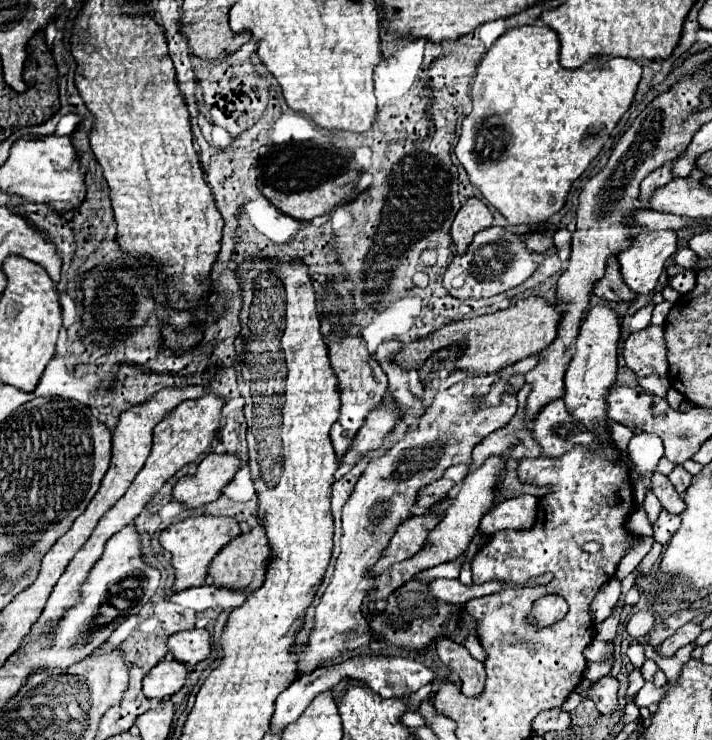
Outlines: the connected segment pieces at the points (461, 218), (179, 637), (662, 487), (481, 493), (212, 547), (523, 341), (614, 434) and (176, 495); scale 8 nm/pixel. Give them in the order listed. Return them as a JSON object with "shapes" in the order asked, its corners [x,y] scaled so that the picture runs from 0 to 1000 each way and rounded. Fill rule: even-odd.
{"shapes":[[[[659,268],[653,278],[647,278],[647,286],[639,292],[639,300],[633,305],[633,322],[636,322],[636,338],[642,346],[653,343],[659,330],[664,327],[667,316],[692,305],[692,292],[687,281],[670,270]]],[[[260,851],[249,854],[235,865],[237,881],[260,897],[263,903],[274,903],[274,897],[291,892],[296,886],[296,859],[291,851]]],[[[920,638],[920,641],[917,641],[917,649],[914,649],[914,662],[917,662],[917,668],[926,673],[928,684],[931,684],[937,692],[942,692],[942,695],[956,695],[956,692],[962,689],[962,678],[959,678],[959,673],[956,673],[956,668],[948,665],[948,659],[945,659],[945,654],[940,651],[937,643]]],[[[690,616],[684,624],[678,624],[676,627],[676,632],[670,632],[670,635],[664,635],[656,646],[653,646],[653,651],[650,651],[650,657],[647,657],[647,662],[645,662],[645,668],[642,668],[642,673],[633,678],[633,686],[628,689],[628,695],[625,695],[625,700],[611,711],[611,716],[600,724],[600,738],[594,738],[591,741],[591,746],[586,746],[577,757],[566,757],[566,759],[560,759],[560,762],[552,762],[549,768],[544,768],[544,773],[538,773],[532,781],[529,781],[529,800],[524,803],[524,814],[527,811],[541,811],[549,800],[555,800],[558,795],[563,795],[569,786],[574,786],[574,784],[580,784],[588,773],[594,773],[594,770],[603,770],[603,768],[608,768],[608,765],[614,765],[614,762],[622,762],[622,759],[633,759],[633,757],[639,757],[642,751],[647,751],[653,743],[656,743],[656,738],[659,738],[659,732],[664,730],[664,724],[673,719],[673,705],[676,705],[676,700],[692,686],[692,681],[695,681],[695,662],[698,662],[698,651],[701,651],[701,641],[704,641],[704,635],[709,632],[709,627],[712,627],[712,622],[706,622],[706,619],[701,619],[701,616]]],[[[277,697],[235,711],[223,724],[223,735],[235,749],[240,749],[240,765],[246,770],[243,800],[254,800],[271,792],[285,792],[291,786],[291,770],[302,749],[336,722],[338,722],[336,708],[327,700],[313,700],[313,697]]],[[[743,400],[729,405],[723,414],[695,422],[695,424],[684,424],[684,427],[673,427],[673,430],[662,430],[662,432],[645,432],[645,435],[631,435],[622,443],[605,449],[597,457],[588,457],[577,465],[569,465],[558,478],[549,481],[549,486],[555,492],[560,492],[566,500],[588,500],[591,492],[614,473],[619,470],[631,470],[631,468],[645,468],[650,470],[639,497],[650,500],[650,503],[662,503],[667,508],[673,505],[695,505],[729,486],[735,486],[737,481],[746,478],[757,478],[760,473],[765,473],[782,454],[782,438],[785,438],[785,419],[777,411],[768,411],[763,403],[754,400]]],[[[853,565],[853,576],[855,576],[855,584],[858,584],[858,592],[861,592],[861,597],[867,600],[867,605],[869,605],[869,608],[872,608],[875,614],[881,614],[883,595],[886,595],[889,584],[886,584],[883,578],[872,576],[869,570],[858,568],[858,565]]],[[[294,614],[277,630],[271,643],[257,643],[243,659],[243,676],[260,686],[282,686],[308,673],[313,654],[336,635],[336,619],[327,614]]]]}

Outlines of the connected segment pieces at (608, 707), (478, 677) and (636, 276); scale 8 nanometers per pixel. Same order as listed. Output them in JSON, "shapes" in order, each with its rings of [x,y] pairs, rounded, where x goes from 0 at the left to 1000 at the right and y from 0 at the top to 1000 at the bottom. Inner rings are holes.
{"shapes":[[[[847,914],[833,924],[833,930],[819,943],[833,946],[844,965],[858,968],[869,957],[867,954],[867,932],[869,932],[869,922],[861,914]]],[[[617,865],[611,870],[614,884],[625,900],[647,919],[647,935],[659,943],[676,941],[681,927],[681,900],[667,892],[653,873],[633,868],[633,865]]],[[[917,311],[867,346],[875,381],[895,397],[914,397],[931,368],[934,351],[951,338],[951,316],[942,311]]]]}

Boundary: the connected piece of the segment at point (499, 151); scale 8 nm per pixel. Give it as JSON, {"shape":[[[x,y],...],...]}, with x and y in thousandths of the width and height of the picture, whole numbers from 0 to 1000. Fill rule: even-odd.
{"shape":[[[732,35],[732,38],[721,38],[715,43],[709,43],[678,76],[670,100],[667,100],[667,111],[664,111],[664,122],[662,122],[662,132],[664,132],[664,151],[650,162],[647,170],[647,184],[645,192],[639,197],[639,208],[645,214],[645,219],[650,222],[650,227],[659,235],[659,246],[678,262],[678,268],[695,278],[718,305],[732,305],[732,303],[763,303],[768,300],[777,289],[782,289],[796,270],[796,262],[802,257],[802,249],[824,230],[824,224],[841,211],[841,205],[847,203],[850,192],[858,186],[858,178],[864,176],[867,165],[872,162],[872,157],[883,149],[886,138],[892,135],[892,124],[895,124],[895,114],[900,108],[900,89],[889,81],[881,78],[833,78],[827,81],[822,89],[810,92],[810,95],[794,95],[785,86],[785,54],[782,46],[768,38],[768,35]]]}

